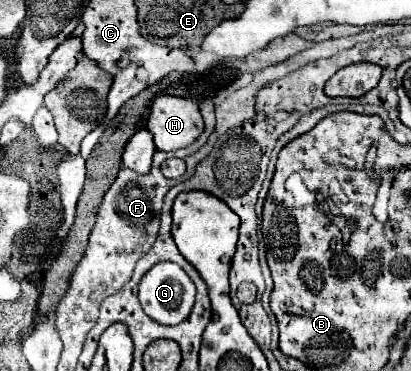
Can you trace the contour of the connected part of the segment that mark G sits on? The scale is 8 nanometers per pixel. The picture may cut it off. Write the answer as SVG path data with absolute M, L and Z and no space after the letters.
M157 263L153 265L139 283L139 301L143 311L161 325L179 325L185 321L195 303L195 285L187 273L177 263Z

